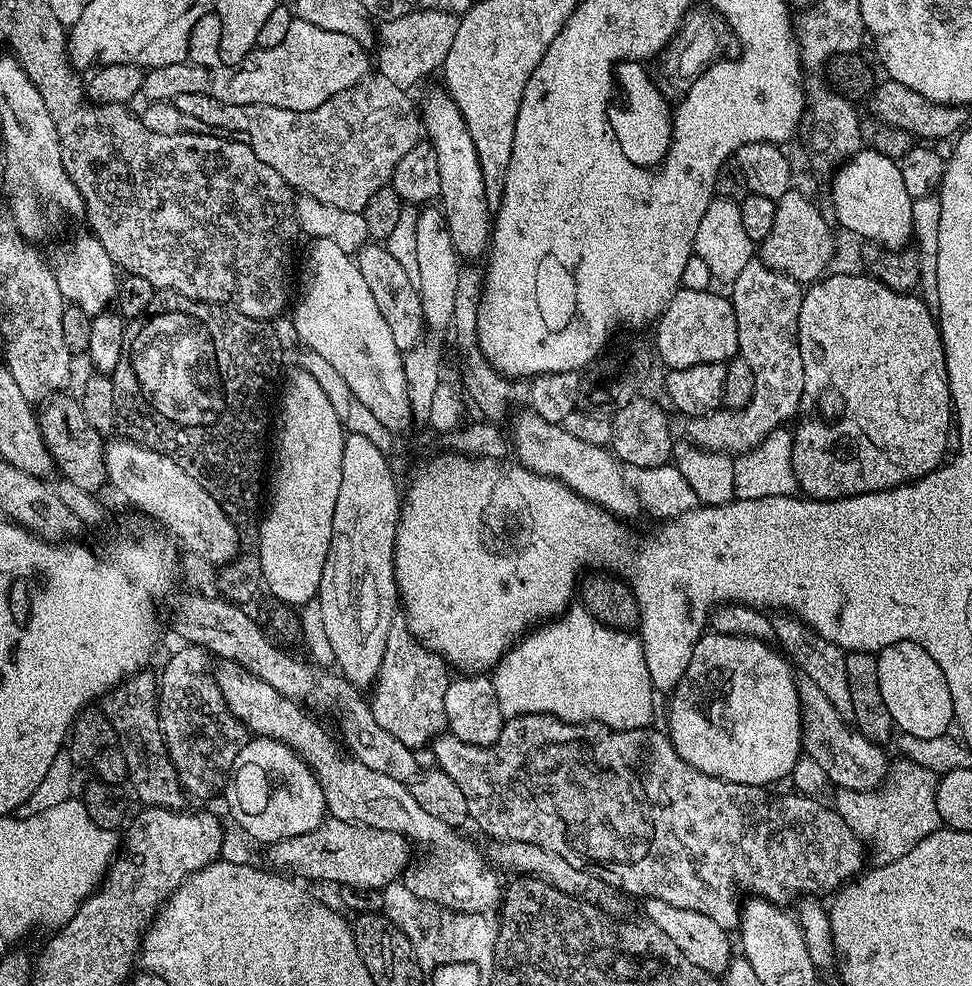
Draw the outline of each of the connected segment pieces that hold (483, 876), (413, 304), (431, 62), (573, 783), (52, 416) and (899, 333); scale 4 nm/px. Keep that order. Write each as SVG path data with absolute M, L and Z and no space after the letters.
M221 659L218 666L214 668L216 685L220 687L222 698L228 704L228 709L232 711L240 721L244 723L245 728L253 737L263 738L265 740L277 740L286 746L294 749L299 756L306 762L306 766L312 768L313 774L318 778L322 786L324 795L324 806L327 815L334 820L351 820L354 824L367 824L373 828L381 828L387 832L398 832L413 841L421 840L434 855L429 860L424 860L421 864L413 863L404 869L402 873L402 883L410 894L418 894L426 902L435 902L448 908L451 912L483 912L487 913L488 908L492 908L501 903L502 883L495 867L489 866L483 855L476 853L476 848L472 844L467 844L459 835L459 831L454 830L446 822L438 822L418 802L414 802L414 794L411 787L402 781L394 781L389 775L380 774L375 770L370 770L362 762L353 759L351 755L340 753L339 748L332 742L329 734L320 726L319 722L312 716L307 716L303 712L301 705L295 700L290 700L278 694L274 686L270 686L259 677L247 672L240 667L236 660Z
M369 242L360 249L358 263L362 278L366 278L366 286L370 286L370 294L374 294L374 302L378 302L378 310L382 310L382 318L386 318L396 343L404 350L415 348L425 339L426 329L422 302L414 281L406 274L406 270L402 270L398 258L394 258L387 247L376 242Z
M416 9L401 17L393 17L383 21L376 34L374 58L378 60L377 71L405 90L424 79L435 69L441 69L450 45L457 34L459 19L452 12L436 9Z
M541 712L534 714L522 714L521 716L509 716L502 726L502 734L498 742L490 747L474 746L470 742L462 742L462 738L451 734L441 734L432 741L430 751L436 759L435 767L444 772L450 778L454 778L455 784L462 789L466 797L466 810L468 819L474 825L477 824L488 836L493 836L493 841L513 840L514 842L530 842L534 846L542 846L558 858L564 858L578 870L590 873L609 887L624 892L641 892L641 897L670 902L670 906L682 906L682 910L698 910L706 914L706 918L714 918L718 926L732 930L738 924L738 904L728 892L704 892L704 864L721 872L728 880L733 880L740 888L752 892L753 897L769 900L771 904L779 906L787 905L787 900L795 901L800 898L816 898L819 892L835 893L837 889L848 883L865 867L866 848L860 837L856 836L850 826L841 818L835 807L823 808L812 798L805 798L799 794L792 796L768 796L769 789L764 786L750 786L738 782L726 782L722 778L714 778L710 774L702 774L690 762L686 762L674 750L672 741L663 731L655 732L655 727L635 728L611 728L600 724L597 720L588 720L585 724L570 724L567 720L559 720L556 716L547 716Z
M57 394L39 409L40 433L52 455L52 463L58 469L59 475L65 480L74 482L79 489L93 494L99 493L99 488L106 484L104 471L104 445L101 433L96 431L90 422L86 422L86 414L82 414L79 399L72 400L68 394Z
M852 272L832 275L825 275L807 285L802 298L802 310L798 314L798 342L802 354L804 389L800 399L798 419L795 421L796 428L794 427L792 432L792 461L799 491L813 500L840 500L843 496L886 492L899 484L911 484L913 480L930 474L935 468L945 463L944 451L948 448L948 431L951 433L954 428L952 395L948 385L944 343L940 337L940 325L933 309L929 308L919 295L890 290L870 275L855 276Z

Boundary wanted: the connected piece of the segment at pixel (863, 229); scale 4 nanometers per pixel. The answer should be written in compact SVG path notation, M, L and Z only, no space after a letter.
M861 150L840 164L832 177L832 208L842 227L886 248L903 248L913 239L913 198L906 192L897 161L871 150Z

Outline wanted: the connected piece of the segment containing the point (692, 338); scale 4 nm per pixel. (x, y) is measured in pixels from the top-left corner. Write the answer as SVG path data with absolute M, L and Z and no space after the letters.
M716 290L680 291L664 308L660 319L655 321L656 344L654 352L665 364L665 369L689 368L699 364L724 364L740 351L738 322L734 306L727 295L719 296Z

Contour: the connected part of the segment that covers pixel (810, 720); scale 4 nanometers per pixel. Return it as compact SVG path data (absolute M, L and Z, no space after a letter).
M801 675L796 685L800 695L801 749L821 765L828 781L835 787L856 791L873 791L887 779L890 767L881 745L872 744L860 732L834 710L826 694L810 682L810 678Z

